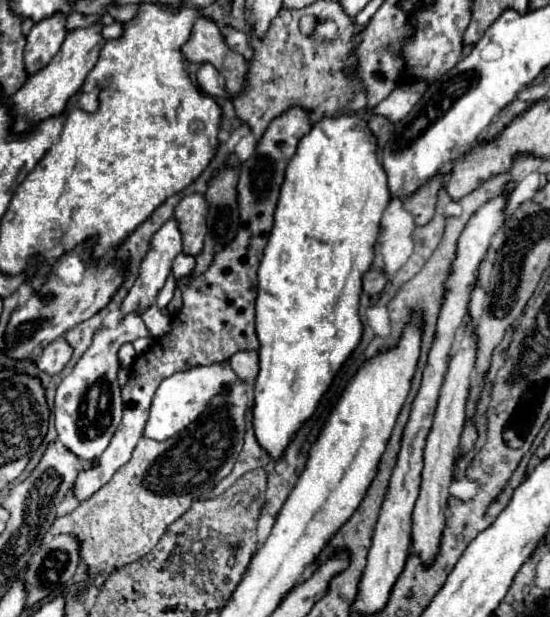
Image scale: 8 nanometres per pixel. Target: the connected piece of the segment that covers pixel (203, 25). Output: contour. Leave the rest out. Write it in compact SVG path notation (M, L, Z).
M203 16L195 18L191 36L183 44L181 54L189 62L197 62L197 64L209 62L215 66L225 76L227 90L231 96L241 92L243 80L247 78L246 60L225 44L219 34L219 28L211 20Z

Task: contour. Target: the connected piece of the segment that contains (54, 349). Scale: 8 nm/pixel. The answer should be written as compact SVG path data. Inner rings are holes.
M59 338L59 340L51 342L43 350L43 354L39 356L37 364L39 364L39 368L43 372L47 372L47 374L53 376L53 374L59 374L65 368L65 364L71 360L71 356L73 356L71 344L65 338Z

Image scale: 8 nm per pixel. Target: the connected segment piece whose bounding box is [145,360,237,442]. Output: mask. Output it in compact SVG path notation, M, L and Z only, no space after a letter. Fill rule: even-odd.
M229 360L213 362L213 364L207 364L207 366L193 366L185 372L177 372L173 376L165 378L155 392L151 412L149 412L149 420L147 420L147 426L145 426L145 436L153 438L157 442L173 438L183 428L187 428L191 422L195 422L199 418L199 414L205 412L207 402L213 396L227 392L229 386L235 380L237 380L237 374L231 370Z

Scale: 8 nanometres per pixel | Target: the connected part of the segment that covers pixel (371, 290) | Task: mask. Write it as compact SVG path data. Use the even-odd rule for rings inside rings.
M369 270L365 276L363 276L363 290L369 294L369 296L377 296L387 284L387 274L383 270Z

